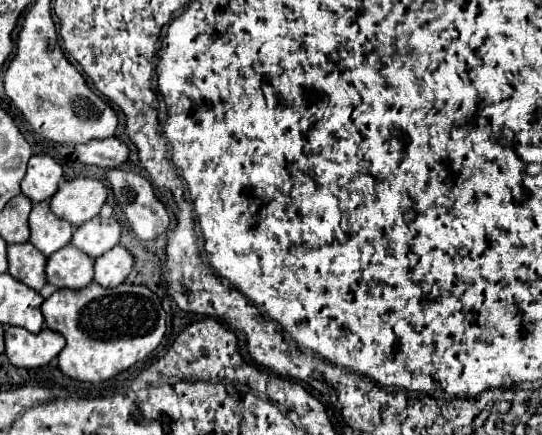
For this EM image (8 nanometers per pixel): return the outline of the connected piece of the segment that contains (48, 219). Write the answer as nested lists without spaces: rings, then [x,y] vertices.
[[[49,201],[33,205],[29,215],[29,229],[29,243],[33,243],[33,247],[37,247],[45,257],[65,247],[73,235],[73,227],[49,211]]]

